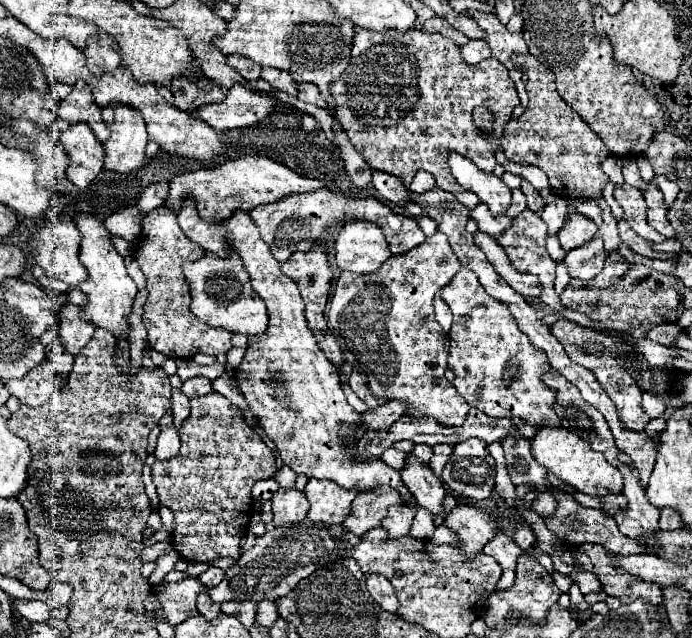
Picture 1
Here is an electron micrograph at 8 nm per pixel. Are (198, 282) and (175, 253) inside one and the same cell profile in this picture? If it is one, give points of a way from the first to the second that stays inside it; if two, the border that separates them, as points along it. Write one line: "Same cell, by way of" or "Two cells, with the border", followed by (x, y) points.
Two cells, with the border (205, 251), (203, 256), (197, 259), (197, 261), (185, 261), (182, 266), (183, 277), (185, 277), (189, 284), (192, 299), (191, 309)

